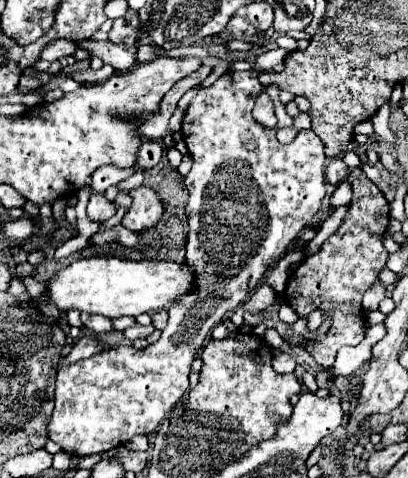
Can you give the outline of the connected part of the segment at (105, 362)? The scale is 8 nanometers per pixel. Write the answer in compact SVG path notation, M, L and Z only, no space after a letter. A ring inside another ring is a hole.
M283 48L263 52L257 56L253 70L229 70L213 86L201 88L189 102L189 108L183 116L181 134L193 158L193 166L185 174L185 186L189 190L189 202L185 208L189 222L185 262L195 266L195 294L187 294L187 298L179 298L175 306L169 306L169 322L161 332L161 338L145 350L135 350L133 346L117 346L105 350L103 354L59 368L55 410L51 422L47 424L47 438L59 444L69 456L101 454L109 448L127 444L137 434L151 434L165 418L165 414L189 390L191 362L203 348L203 342L207 344L211 340L211 330L221 322L223 314L235 310L245 300L245 296L257 288L267 266L289 248L299 232L321 210L321 200L325 196L325 152L319 136L313 130L301 130L291 144L285 146L277 142L275 132L293 124L293 118L285 112L285 104L279 100L277 86L267 88L275 102L279 120L277 126L265 128L251 116L255 98L263 90L257 78L259 70L271 70L277 62L283 62L285 56L287 52ZM263 62L269 62L269 68L263 68Z

